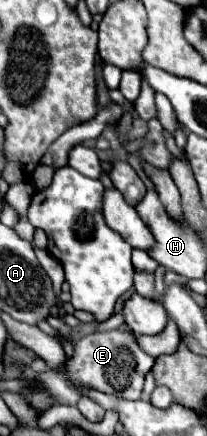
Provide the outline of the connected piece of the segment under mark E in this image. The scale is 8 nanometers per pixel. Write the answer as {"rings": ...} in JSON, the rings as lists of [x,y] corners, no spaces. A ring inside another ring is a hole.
{"rings":[[[123,330],[93,332],[75,342],[75,354],[73,358],[69,358],[69,374],[73,374],[75,382],[85,382],[85,386],[97,386],[97,390],[105,394],[117,394],[119,398],[125,400],[139,400],[145,376],[153,368],[153,364],[155,358],[139,348],[137,338],[131,332]],[[129,354],[133,356],[135,364],[131,362]]]}

